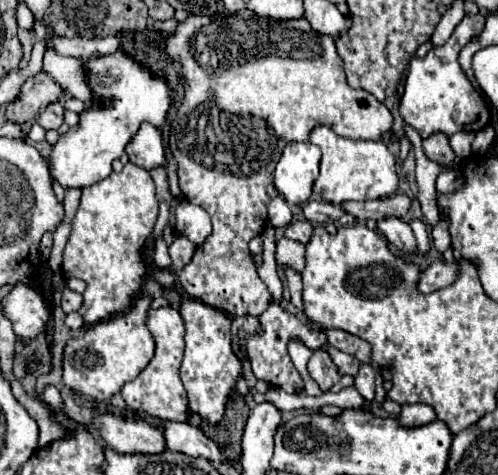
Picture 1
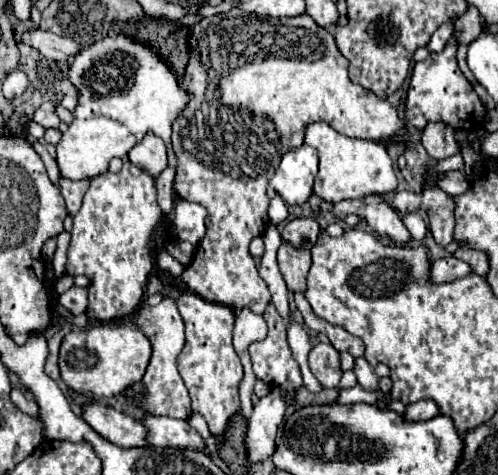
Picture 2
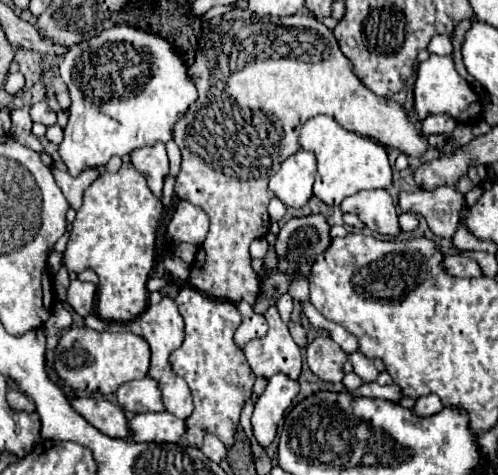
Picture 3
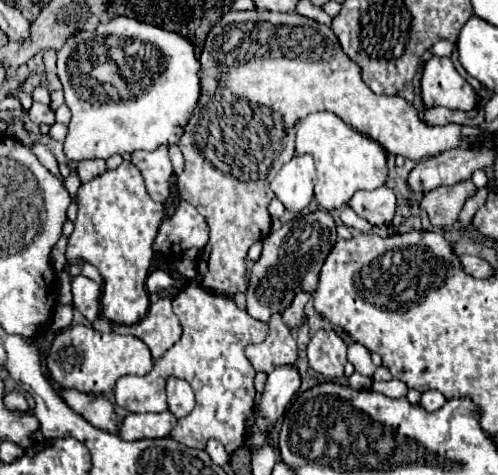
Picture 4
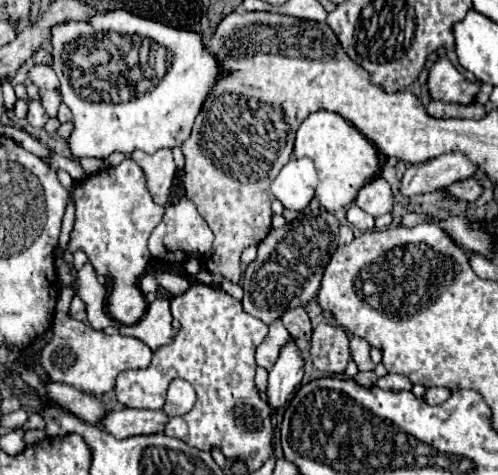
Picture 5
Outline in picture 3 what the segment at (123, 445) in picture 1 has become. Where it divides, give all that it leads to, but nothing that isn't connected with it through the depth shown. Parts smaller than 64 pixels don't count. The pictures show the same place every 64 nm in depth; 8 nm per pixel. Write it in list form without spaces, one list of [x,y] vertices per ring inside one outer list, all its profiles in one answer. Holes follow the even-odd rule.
[[[82,396],[72,398],[70,404],[80,416],[84,416],[94,428],[104,432],[106,436],[112,436],[112,438],[128,438],[130,436],[128,420],[120,406],[114,406],[108,400],[82,398]]]

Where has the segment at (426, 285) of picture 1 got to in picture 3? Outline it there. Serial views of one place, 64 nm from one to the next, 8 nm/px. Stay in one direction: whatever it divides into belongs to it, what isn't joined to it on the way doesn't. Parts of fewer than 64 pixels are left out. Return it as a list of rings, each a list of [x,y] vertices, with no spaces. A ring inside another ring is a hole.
[[[462,254],[446,256],[444,258],[444,268],[452,276],[462,276],[462,278],[468,278],[468,276],[478,278],[478,276],[482,276],[482,268],[478,266],[478,262],[474,258],[462,256]]]

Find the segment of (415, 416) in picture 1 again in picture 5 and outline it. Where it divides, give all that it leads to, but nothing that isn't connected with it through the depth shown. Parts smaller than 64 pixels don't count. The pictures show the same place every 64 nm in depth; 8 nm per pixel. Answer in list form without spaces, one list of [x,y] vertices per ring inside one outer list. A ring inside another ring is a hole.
[[[432,386],[432,388],[428,388],[428,392],[426,392],[426,402],[428,404],[440,404],[440,402],[444,402],[448,396],[452,394],[452,390],[450,388],[440,388],[440,386]]]

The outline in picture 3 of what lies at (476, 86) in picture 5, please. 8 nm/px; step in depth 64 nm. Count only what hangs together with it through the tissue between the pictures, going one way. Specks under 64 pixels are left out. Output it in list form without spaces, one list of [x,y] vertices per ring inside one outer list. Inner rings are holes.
[[[430,54],[430,58],[422,62],[418,68],[418,78],[414,88],[414,108],[418,120],[424,120],[428,114],[452,114],[458,122],[476,124],[480,120],[482,102],[476,96],[476,92],[470,88],[470,84],[456,72],[452,56]]]

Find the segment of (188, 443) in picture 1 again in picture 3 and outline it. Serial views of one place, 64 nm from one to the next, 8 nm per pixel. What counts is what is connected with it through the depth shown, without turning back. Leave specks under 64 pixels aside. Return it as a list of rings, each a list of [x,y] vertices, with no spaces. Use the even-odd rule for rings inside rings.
[[[146,412],[130,418],[130,440],[134,442],[180,442],[184,420],[170,412]]]

